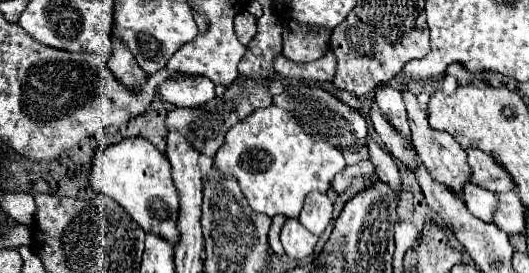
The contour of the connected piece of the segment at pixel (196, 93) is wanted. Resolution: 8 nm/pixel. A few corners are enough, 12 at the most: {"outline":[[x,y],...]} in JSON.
{"outline":[[204,76],[176,78],[160,96],[182,108],[202,108],[214,98]]}

